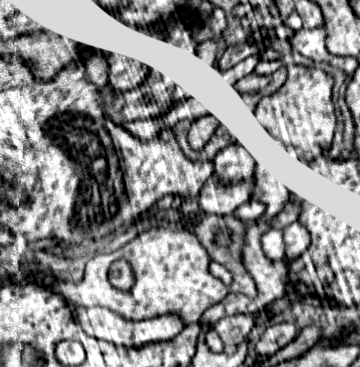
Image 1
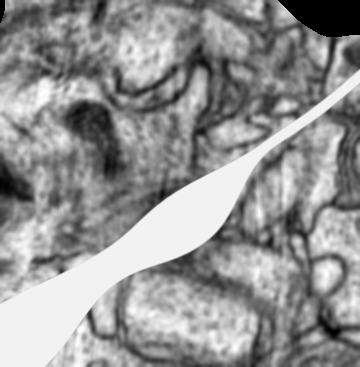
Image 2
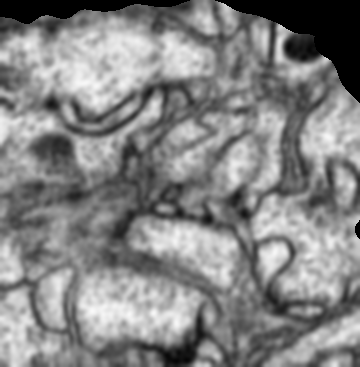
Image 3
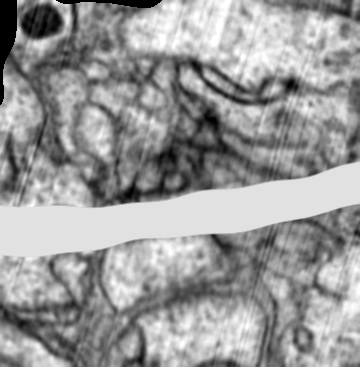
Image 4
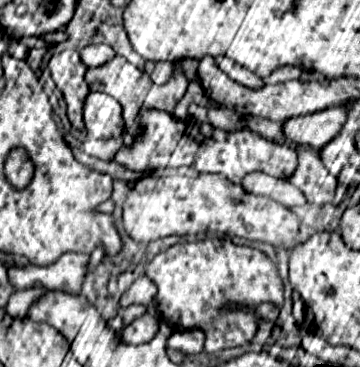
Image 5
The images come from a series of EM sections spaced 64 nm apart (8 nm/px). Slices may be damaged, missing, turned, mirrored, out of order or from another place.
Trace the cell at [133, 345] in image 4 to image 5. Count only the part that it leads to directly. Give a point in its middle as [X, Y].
[143, 292]

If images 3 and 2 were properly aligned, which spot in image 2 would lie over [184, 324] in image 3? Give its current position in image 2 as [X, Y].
[242, 349]

